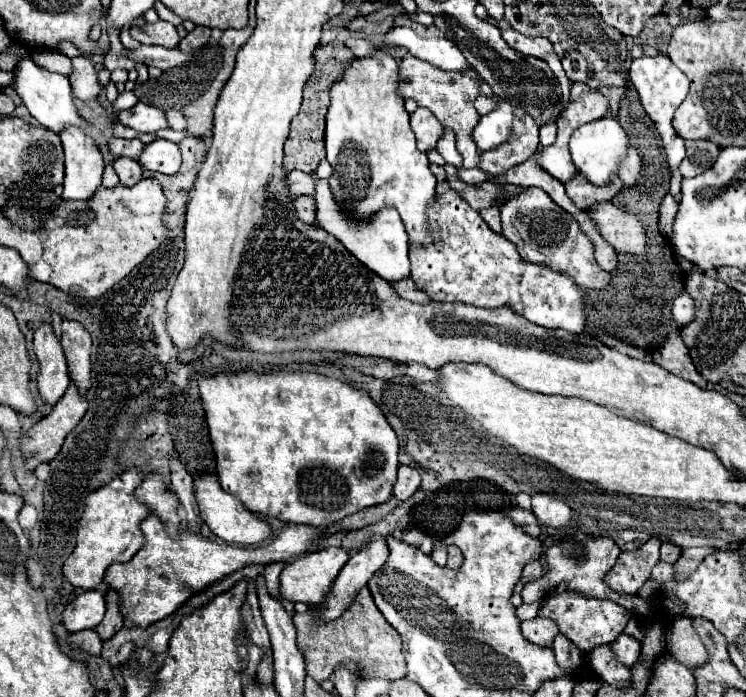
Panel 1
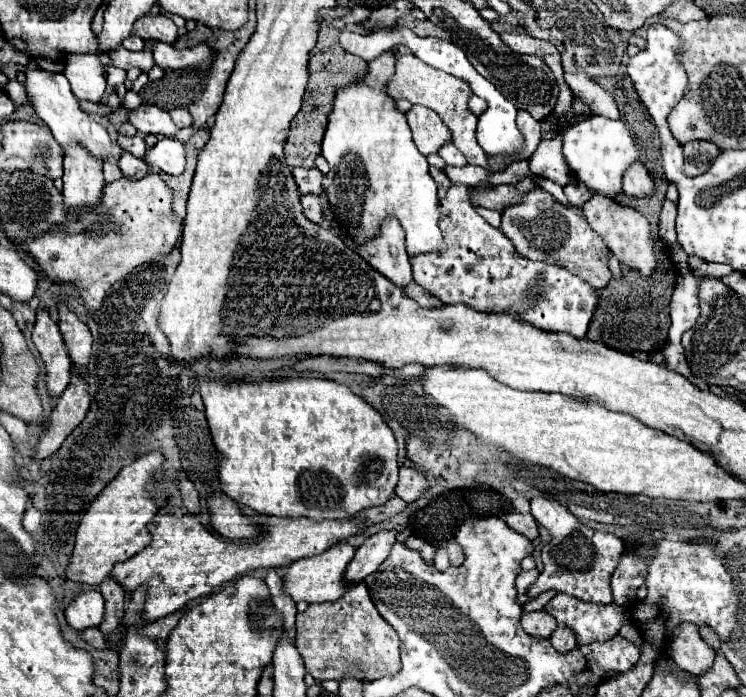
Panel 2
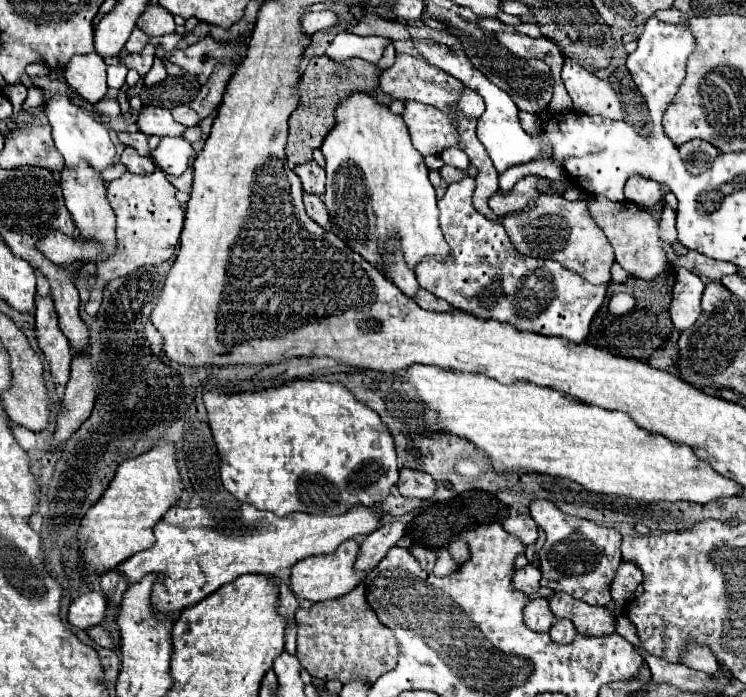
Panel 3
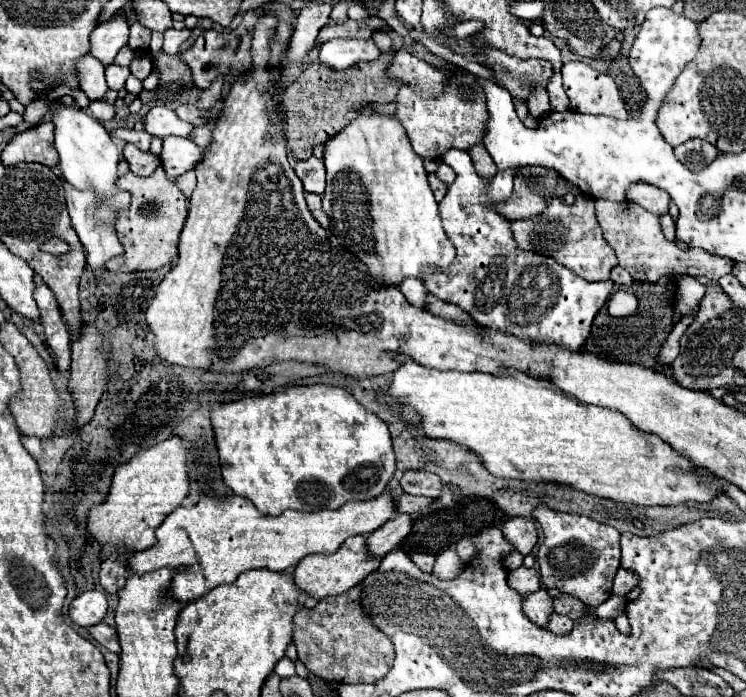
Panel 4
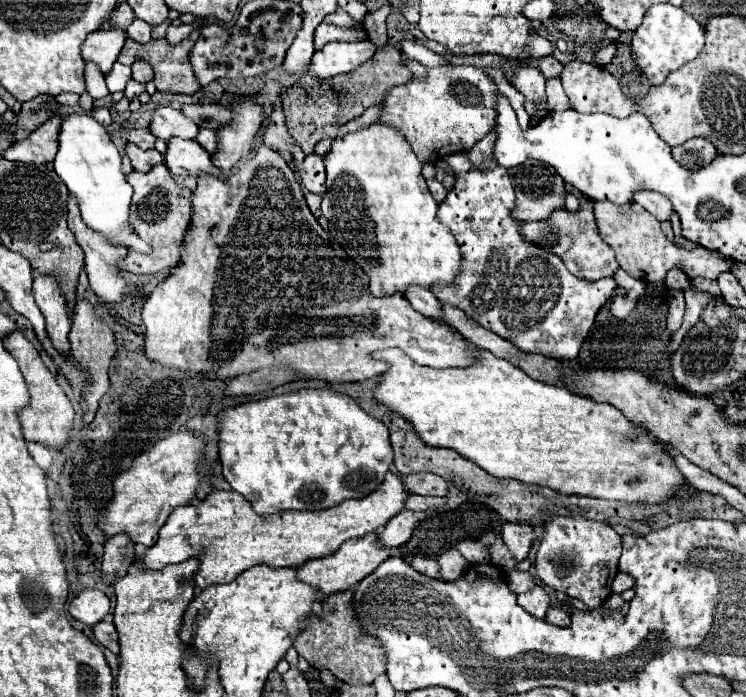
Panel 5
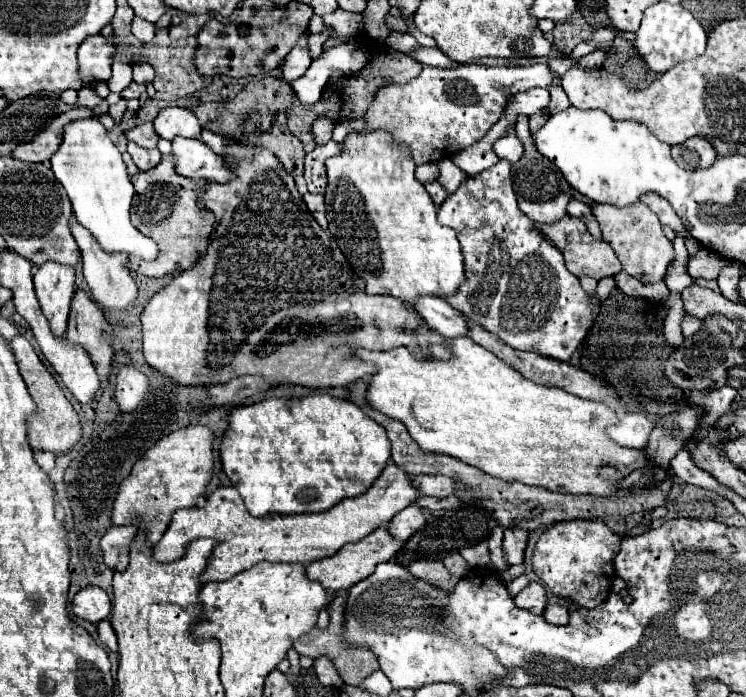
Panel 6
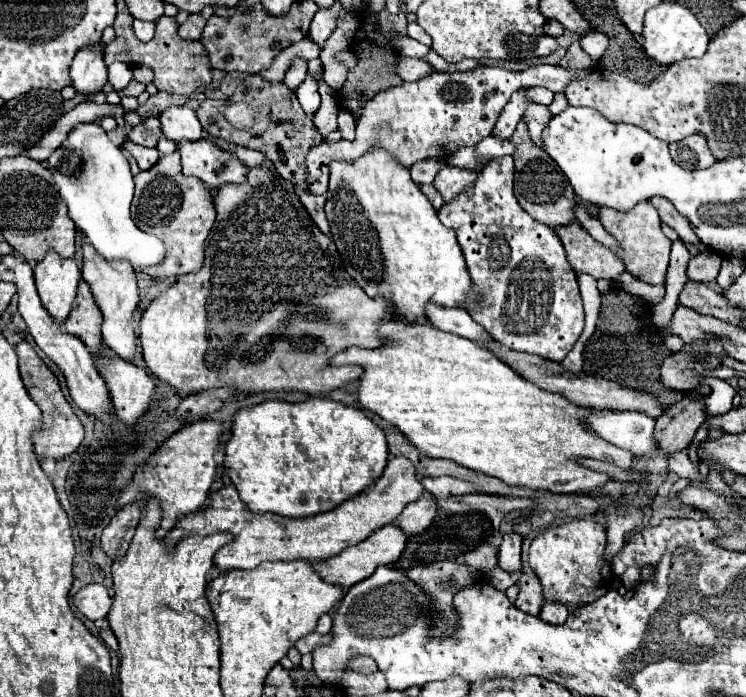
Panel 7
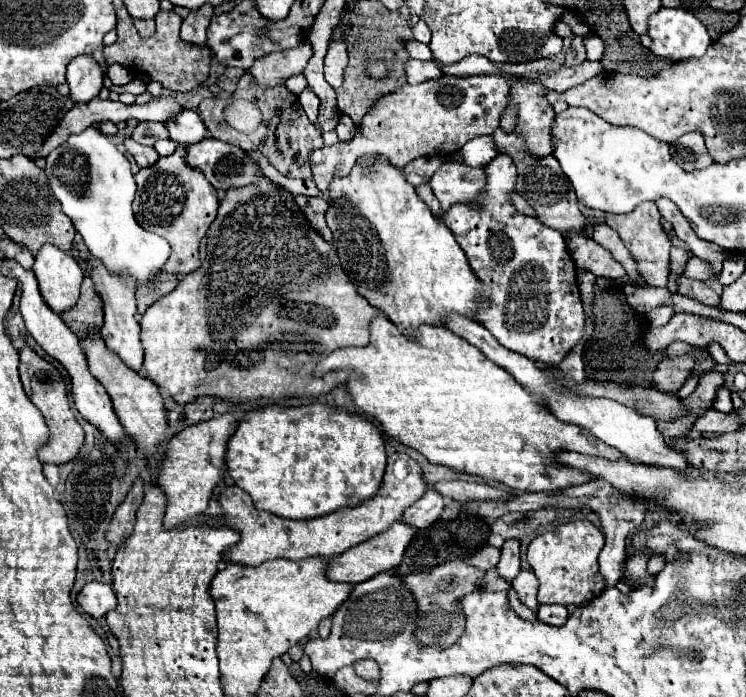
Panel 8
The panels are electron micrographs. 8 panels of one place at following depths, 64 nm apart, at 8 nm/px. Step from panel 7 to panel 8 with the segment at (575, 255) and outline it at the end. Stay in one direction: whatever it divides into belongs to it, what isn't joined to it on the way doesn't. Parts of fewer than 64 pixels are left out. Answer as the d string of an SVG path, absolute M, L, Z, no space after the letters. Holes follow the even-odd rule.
M586 234L568 236L566 244L570 248L570 256L574 258L578 268L586 268L588 272L602 276L602 278L612 278L612 280L624 280L626 272L620 262L616 262L606 248L590 240Z

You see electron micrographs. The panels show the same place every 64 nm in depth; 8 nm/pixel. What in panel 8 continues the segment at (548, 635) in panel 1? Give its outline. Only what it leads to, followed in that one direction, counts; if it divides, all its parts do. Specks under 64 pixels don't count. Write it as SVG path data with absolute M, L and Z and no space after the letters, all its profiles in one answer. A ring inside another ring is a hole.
M520 570L520 574L512 580L512 588L518 592L518 598L522 604L526 604L532 610L538 608L538 600L536 600L538 580L532 570Z

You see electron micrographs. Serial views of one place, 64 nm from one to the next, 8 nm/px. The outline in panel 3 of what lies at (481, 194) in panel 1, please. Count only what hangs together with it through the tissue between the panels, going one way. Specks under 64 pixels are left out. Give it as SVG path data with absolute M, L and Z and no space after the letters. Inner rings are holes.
M526 176L508 194L494 194L488 200L488 206L500 218L504 218L508 214L518 214L524 208L528 208L530 202L536 200L542 194L538 190L538 182L540 180L542 180L540 176Z

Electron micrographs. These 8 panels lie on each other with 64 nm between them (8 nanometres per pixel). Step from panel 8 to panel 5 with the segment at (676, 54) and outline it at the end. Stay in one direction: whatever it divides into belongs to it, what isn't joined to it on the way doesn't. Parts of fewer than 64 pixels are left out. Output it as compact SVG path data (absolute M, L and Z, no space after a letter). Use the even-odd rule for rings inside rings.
M672 4L650 6L632 38L632 58L654 86L662 84L662 80L672 70L694 60L702 52L702 48L704 48L704 28L684 8Z

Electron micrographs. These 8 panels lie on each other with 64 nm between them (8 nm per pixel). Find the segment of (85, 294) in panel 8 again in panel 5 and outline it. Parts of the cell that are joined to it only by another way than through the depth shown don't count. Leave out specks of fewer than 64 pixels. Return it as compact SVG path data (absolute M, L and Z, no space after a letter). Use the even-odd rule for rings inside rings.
M76 300L76 306L74 306L74 312L72 312L70 320L72 320L72 328L70 328L70 336L68 336L70 344L72 344L70 352L76 356L76 362L80 362L82 366L86 366L92 372L92 378L94 378L92 388L88 388L88 392L84 392L84 398L82 398L82 402L88 406L88 414L84 414L84 422L92 422L94 414L98 410L98 402L110 386L108 366L110 366L110 360L116 352L116 342L114 342L114 334L112 334L110 326L104 324L96 316L94 306L88 300Z

